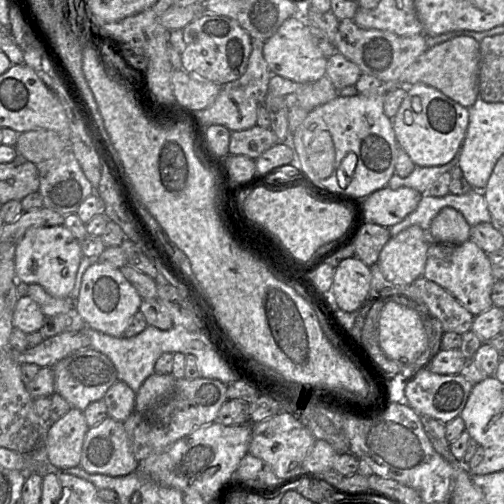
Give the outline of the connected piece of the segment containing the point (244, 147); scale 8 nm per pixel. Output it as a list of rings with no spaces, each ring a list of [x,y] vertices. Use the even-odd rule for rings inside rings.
[[[255,125],[246,130],[231,132],[229,154],[245,155],[251,159],[257,159],[277,142],[277,136],[270,128]]]

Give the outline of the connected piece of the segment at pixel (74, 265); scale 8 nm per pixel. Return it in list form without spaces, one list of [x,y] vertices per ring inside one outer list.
[[[64,225],[30,228],[16,246],[16,280],[26,284],[38,284],[57,298],[68,297],[74,288],[82,256],[79,241]]]

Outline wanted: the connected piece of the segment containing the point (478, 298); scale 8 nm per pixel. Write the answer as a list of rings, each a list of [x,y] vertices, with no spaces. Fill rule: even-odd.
[[[472,239],[458,245],[431,242],[422,276],[451,293],[474,316],[493,306],[491,291],[496,280],[491,262]]]

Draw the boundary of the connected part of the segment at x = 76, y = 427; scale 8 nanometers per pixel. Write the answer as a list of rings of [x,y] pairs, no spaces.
[[[72,407],[48,428],[45,439],[46,460],[58,469],[80,466],[88,429],[83,411]]]

